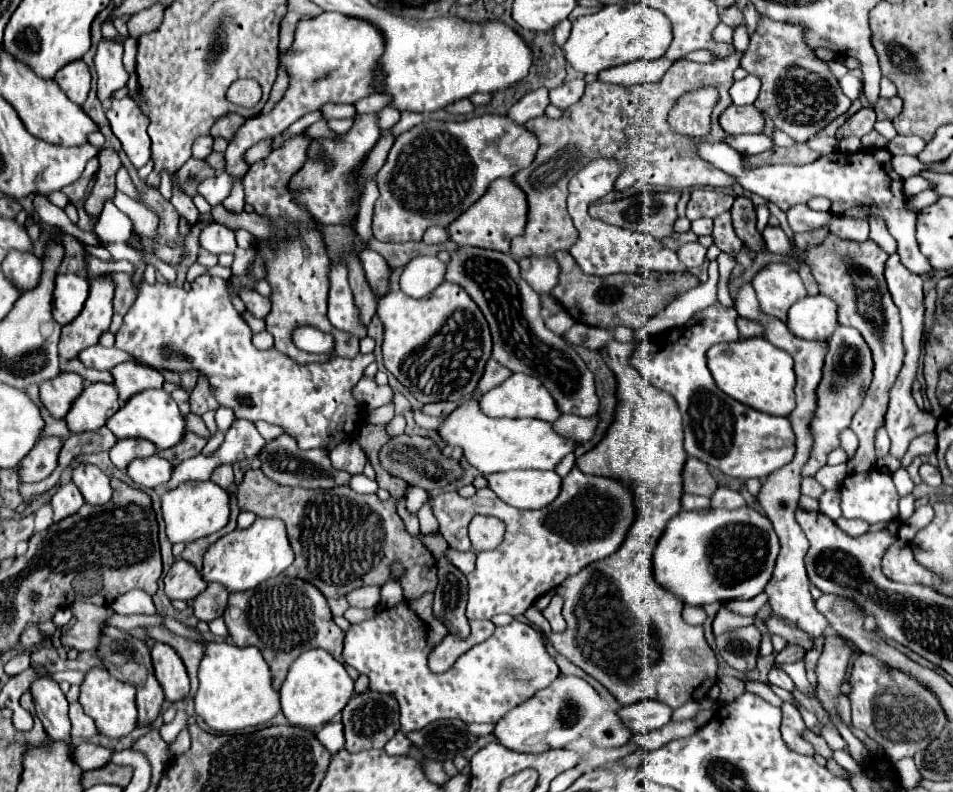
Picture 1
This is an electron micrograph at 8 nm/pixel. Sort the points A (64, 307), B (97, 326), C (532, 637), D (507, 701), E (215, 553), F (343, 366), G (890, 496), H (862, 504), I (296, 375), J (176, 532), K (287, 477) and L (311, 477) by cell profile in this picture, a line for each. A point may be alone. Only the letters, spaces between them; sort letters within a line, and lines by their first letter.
A
B
C D
E
F I
G H
J
K L

